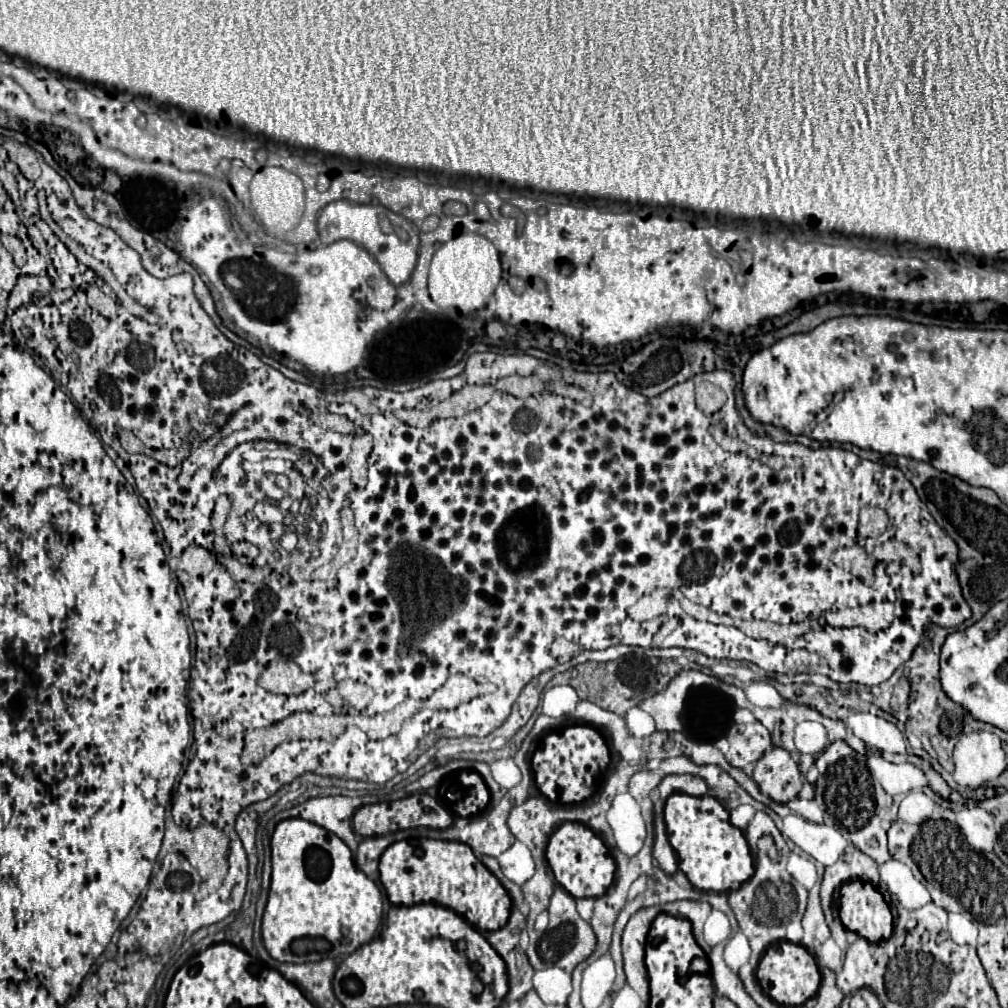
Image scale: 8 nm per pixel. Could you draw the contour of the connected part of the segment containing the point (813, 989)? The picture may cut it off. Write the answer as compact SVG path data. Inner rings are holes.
M779 941L779 943L771 945L765 951L763 959L759 961L757 981L763 989L763 993L769 995L773 1001L777 1001L779 1005L793 1007L793 1005L803 1005L807 999L811 999L817 993L821 975L815 965L813 955L805 947L789 943L789 941Z

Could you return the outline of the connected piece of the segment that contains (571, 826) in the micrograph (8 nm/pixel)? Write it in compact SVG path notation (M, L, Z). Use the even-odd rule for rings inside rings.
M563 823L549 839L547 861L557 883L573 897L601 897L613 883L615 861L609 857L603 841L581 823Z

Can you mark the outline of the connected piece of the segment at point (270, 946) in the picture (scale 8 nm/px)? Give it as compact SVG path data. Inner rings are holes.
M305 819L281 821L271 837L271 867L271 889L263 913L261 937L273 959L287 963L321 961L327 957L339 959L369 943L377 935L383 921L381 889L357 869L349 847L337 835L331 835L331 831Z

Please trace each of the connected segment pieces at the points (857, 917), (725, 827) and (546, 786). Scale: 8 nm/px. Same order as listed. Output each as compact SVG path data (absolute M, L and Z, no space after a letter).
M849 881L839 891L839 917L845 929L871 943L889 939L893 915L883 895L863 881Z
M673 793L665 803L667 839L679 857L679 869L689 883L703 891L729 893L753 875L753 857L741 829L729 823L729 811L711 795L691 797Z
M571 725L545 737L543 749L533 753L531 769L535 775L535 785L545 799L549 799L553 805L571 805L581 803L593 795L595 779L601 771L605 771L607 763L609 749L601 733L595 731L595 727Z

